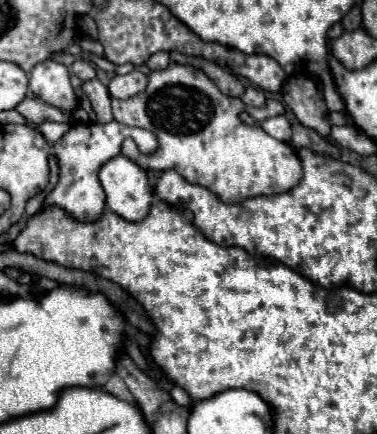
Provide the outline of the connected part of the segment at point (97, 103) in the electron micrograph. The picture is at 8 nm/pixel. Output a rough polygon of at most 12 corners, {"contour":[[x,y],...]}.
{"contour":[[98,81],[82,83],[96,123],[110,123],[110,93]]}

